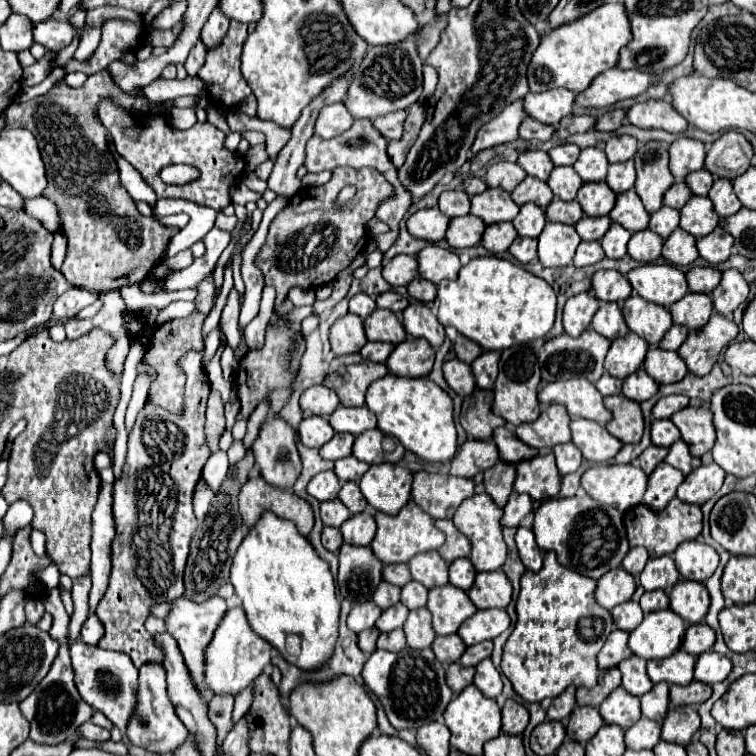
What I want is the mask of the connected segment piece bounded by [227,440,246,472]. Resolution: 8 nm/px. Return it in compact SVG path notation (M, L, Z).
M234 440L227 454L229 458L229 472L232 472L232 466L234 466L236 462L239 462L246 454L243 442Z

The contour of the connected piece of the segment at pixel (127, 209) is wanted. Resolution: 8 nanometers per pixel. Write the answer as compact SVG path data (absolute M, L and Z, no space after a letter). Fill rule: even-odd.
M64 80L56 82L44 96L28 102L14 102L6 108L8 128L28 128L40 146L40 154L46 166L48 186L44 198L52 200L60 212L60 232L66 236L68 252L64 258L64 276L78 288L92 292L118 290L128 284L138 284L146 278L150 268L162 258L168 246L168 238L178 232L174 226L164 226L156 216L142 216L136 202L130 198L120 182L120 172L106 142L106 128L94 116L98 104L86 96L86 88L70 88Z

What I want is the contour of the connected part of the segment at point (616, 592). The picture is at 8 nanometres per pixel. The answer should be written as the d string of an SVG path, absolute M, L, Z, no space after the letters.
M614 568L610 572L606 572L596 586L596 600L600 606L612 610L614 606L626 602L632 598L636 590L636 580L630 572L626 572L624 568Z

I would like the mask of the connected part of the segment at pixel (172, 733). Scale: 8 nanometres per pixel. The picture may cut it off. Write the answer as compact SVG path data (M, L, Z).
M146 662L144 666L140 666L140 686L138 686L136 710L138 712L136 712L136 716L132 716L132 724L128 724L128 728L126 728L126 736L130 738L132 744L142 746L156 754L164 754L164 752L174 752L176 748L180 748L186 742L188 730L180 722L180 718L176 716L176 712L168 700L166 676L164 676L164 668L160 664Z

